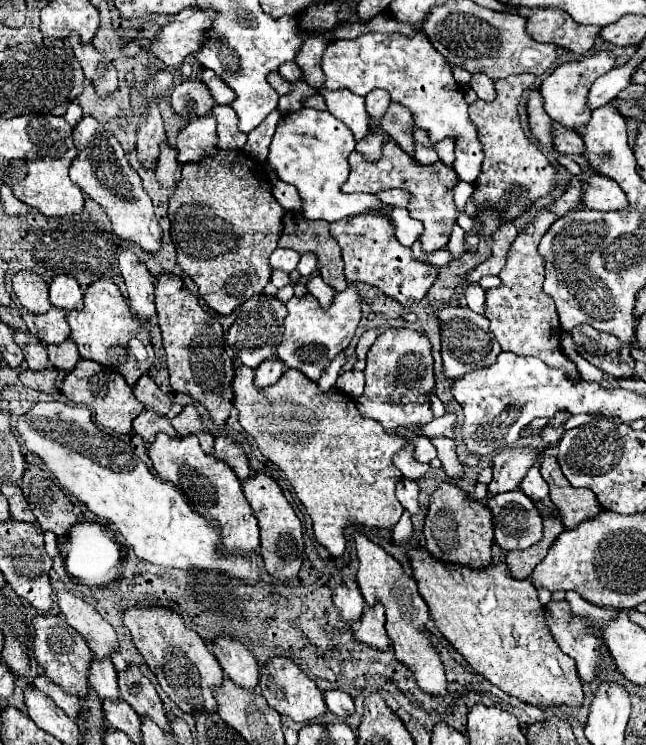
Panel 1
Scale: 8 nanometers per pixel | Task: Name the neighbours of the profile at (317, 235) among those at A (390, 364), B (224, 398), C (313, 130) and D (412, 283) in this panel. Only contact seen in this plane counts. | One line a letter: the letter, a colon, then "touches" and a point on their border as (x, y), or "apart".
A: apart
B: apart
C: touches (313, 219)
D: touches (340, 250)

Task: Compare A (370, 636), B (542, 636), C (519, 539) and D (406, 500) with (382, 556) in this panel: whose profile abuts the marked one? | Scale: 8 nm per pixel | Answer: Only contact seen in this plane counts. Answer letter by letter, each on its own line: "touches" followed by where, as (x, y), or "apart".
A: touches (384, 619)
B: touches (422, 598)
C: apart
D: apart

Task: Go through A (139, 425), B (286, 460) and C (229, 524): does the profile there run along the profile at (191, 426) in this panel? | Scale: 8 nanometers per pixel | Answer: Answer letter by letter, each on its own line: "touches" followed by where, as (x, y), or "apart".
A: touches (173, 427)
B: apart
C: touches (198, 442)

